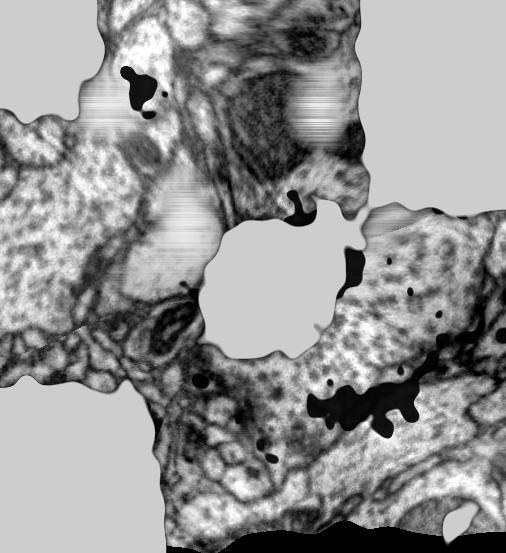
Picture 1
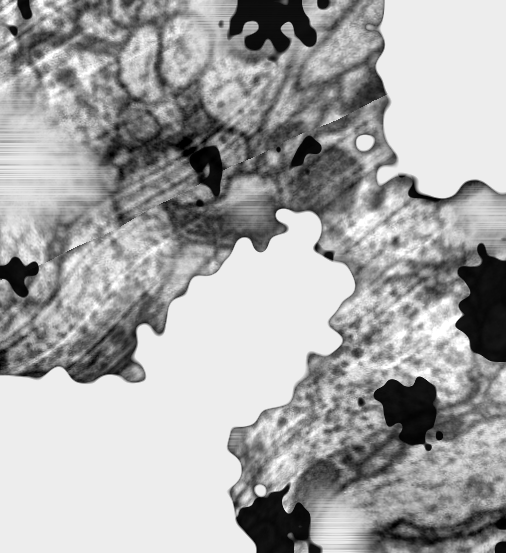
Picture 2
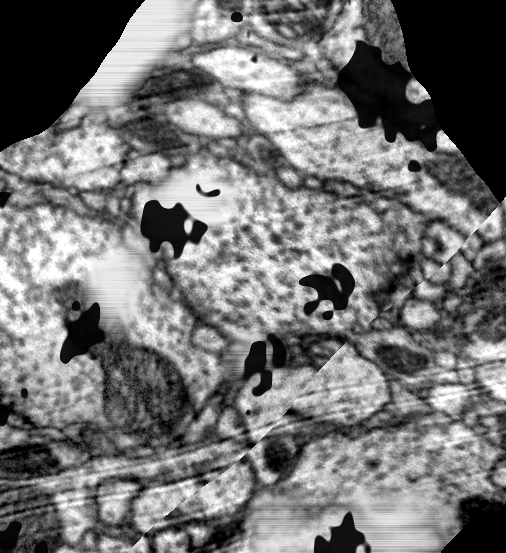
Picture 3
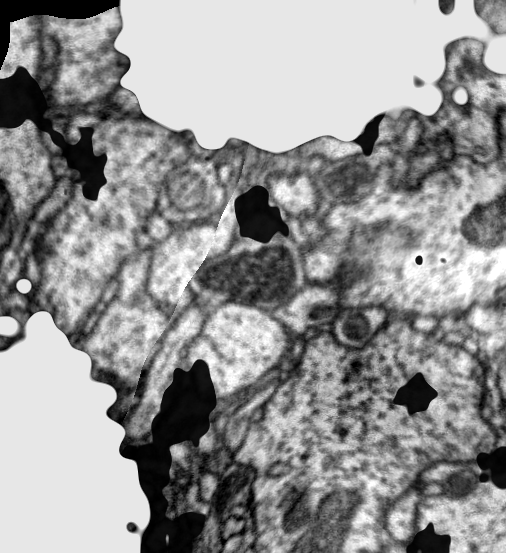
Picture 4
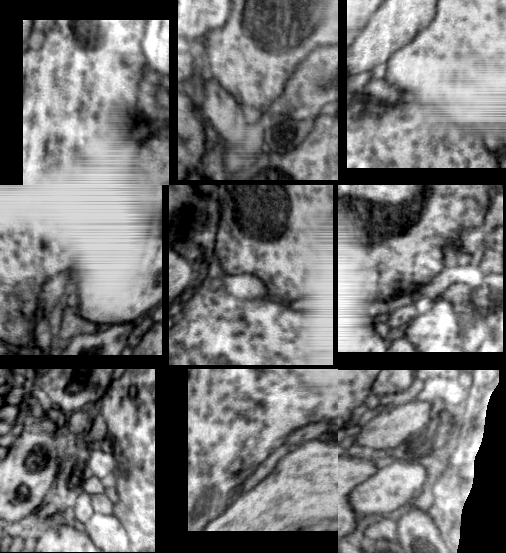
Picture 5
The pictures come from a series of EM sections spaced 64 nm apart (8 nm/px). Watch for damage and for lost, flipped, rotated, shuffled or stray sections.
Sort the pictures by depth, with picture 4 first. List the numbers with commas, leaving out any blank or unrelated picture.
4, 2, 5, 1, 3

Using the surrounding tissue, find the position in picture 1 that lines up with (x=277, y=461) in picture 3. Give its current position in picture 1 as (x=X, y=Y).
(x=136, y=143)

